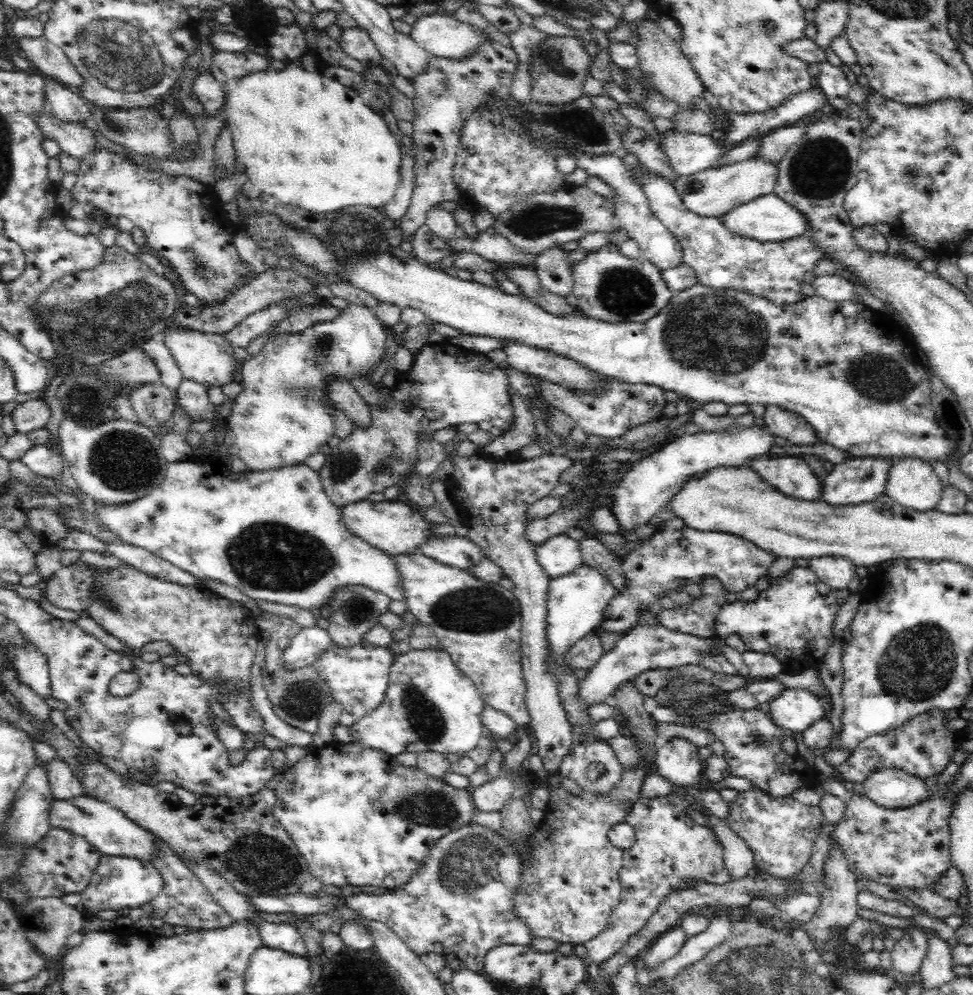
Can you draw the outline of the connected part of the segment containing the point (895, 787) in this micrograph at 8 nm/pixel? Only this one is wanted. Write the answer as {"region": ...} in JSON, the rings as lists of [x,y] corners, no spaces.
{"region":[[[884,769],[863,782],[863,793],[876,805],[898,810],[922,803],[930,794],[922,779],[898,769]]]}

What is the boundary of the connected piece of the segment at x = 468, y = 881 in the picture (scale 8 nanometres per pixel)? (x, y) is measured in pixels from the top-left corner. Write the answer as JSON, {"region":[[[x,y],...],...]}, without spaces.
{"region":[[[472,821],[446,834],[446,837],[440,837],[430,847],[421,868],[404,885],[386,889],[383,894],[354,893],[340,898],[325,892],[321,892],[320,896],[294,893],[283,897],[253,895],[248,896],[247,900],[251,901],[256,910],[270,914],[326,914],[330,910],[338,911],[346,906],[354,910],[359,918],[386,923],[412,952],[435,952],[443,956],[447,967],[453,971],[468,969],[487,977],[484,963],[485,954],[489,950],[506,944],[531,945],[535,939],[527,924],[512,912],[511,894],[519,886],[520,866],[522,861],[519,858],[519,849],[508,834],[503,834],[500,824],[497,827],[487,827]]]}

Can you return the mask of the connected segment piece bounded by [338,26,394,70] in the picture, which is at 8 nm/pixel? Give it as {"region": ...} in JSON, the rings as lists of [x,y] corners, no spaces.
{"region":[[[356,26],[356,28],[346,28],[342,30],[342,36],[338,40],[340,48],[356,58],[360,63],[364,63],[369,59],[370,63],[376,63],[376,65],[385,64],[387,68],[394,70],[394,67],[385,61],[385,58],[380,54],[375,42],[370,38],[369,32]]]}

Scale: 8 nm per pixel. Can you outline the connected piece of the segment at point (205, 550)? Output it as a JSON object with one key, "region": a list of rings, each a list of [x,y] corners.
{"region":[[[209,456],[208,458],[203,457],[202,460],[202,462],[196,462],[193,459],[168,462],[162,484],[153,489],[150,494],[124,505],[95,504],[90,511],[100,524],[119,536],[119,541],[148,550],[151,554],[194,575],[196,579],[218,580],[222,584],[234,586],[234,588],[237,588],[247,597],[254,599],[254,601],[274,602],[274,604],[280,606],[294,606],[299,610],[312,612],[314,608],[320,610],[326,607],[329,604],[328,602],[334,598],[336,590],[348,586],[366,586],[374,591],[386,594],[390,601],[405,603],[406,598],[404,598],[402,589],[402,577],[398,573],[398,563],[395,562],[396,557],[392,557],[392,555],[382,550],[378,551],[347,530],[346,525],[342,522],[342,515],[339,512],[340,506],[334,504],[325,493],[318,471],[314,471],[302,463],[296,466],[283,466],[276,470],[268,470],[268,472],[244,471],[235,474],[221,461],[220,457]]]}

